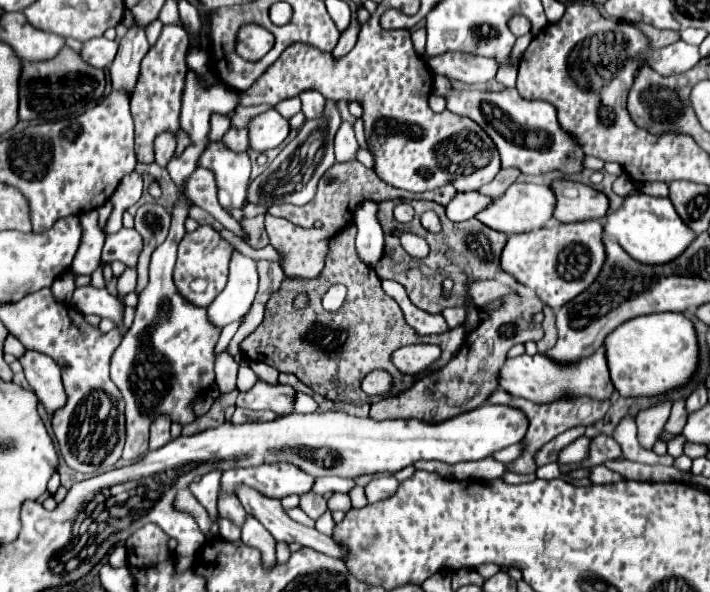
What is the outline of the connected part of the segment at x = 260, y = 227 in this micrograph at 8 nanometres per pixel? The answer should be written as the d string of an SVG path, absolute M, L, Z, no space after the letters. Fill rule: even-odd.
M259 214L255 218L245 218L241 222L245 232L249 234L249 246L253 246L253 248L263 248L269 242L269 236L267 236L263 222L265 222L265 214Z

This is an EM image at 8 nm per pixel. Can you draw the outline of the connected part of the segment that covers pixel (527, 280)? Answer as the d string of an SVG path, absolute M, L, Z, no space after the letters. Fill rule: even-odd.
M585 220L575 224L553 224L543 230L511 236L501 254L501 268L513 274L517 282L531 288L543 304L557 310L597 280L605 260L603 224L601 220Z

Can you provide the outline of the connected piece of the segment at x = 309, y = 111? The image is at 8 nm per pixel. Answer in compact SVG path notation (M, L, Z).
M303 92L303 96L299 96L299 98L303 102L303 114L307 120L313 120L323 114L325 100L323 100L323 96L319 96L319 92Z

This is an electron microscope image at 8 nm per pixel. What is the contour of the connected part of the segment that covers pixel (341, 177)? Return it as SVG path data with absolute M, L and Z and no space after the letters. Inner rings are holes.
M347 162L347 164L335 164L333 168L329 168L323 176L323 180L319 180L319 188L317 188L317 194L315 198L305 204L305 206L291 206L291 204L275 204L267 210L267 214L273 214L273 216L281 216L293 224L299 224L303 228L311 228L315 220L321 220L323 224L329 224L331 220L335 220L335 224L351 224L353 222L353 214L355 214L355 208L357 204L361 204L363 200L415 200L415 198L421 198L421 200L433 200L433 202L439 202L443 206L447 206L453 198L455 198L457 190L447 184L443 188L437 188L437 190L431 190L431 192L423 192L423 194L411 194L411 192L403 192L399 188L391 188L389 184L383 184L383 180L379 180L379 176L365 168L361 162Z

